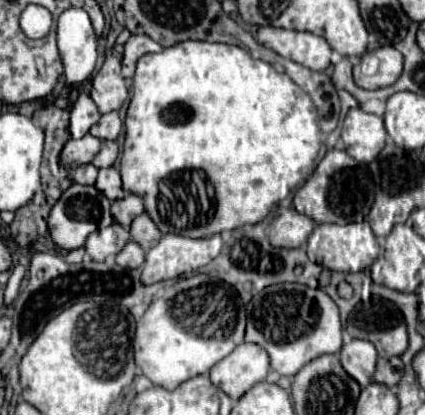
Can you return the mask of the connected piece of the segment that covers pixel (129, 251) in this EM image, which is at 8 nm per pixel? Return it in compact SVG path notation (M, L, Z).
M129 241L125 249L117 255L117 263L125 269L137 269L143 265L143 261L145 261L145 251L135 241Z

